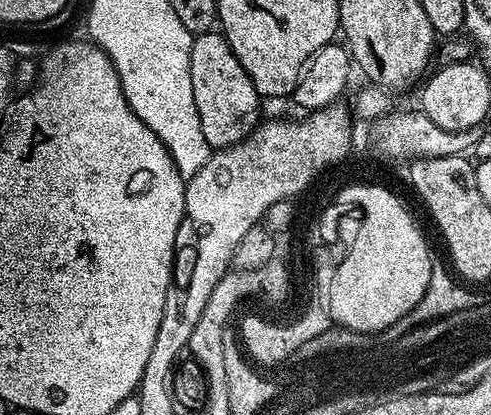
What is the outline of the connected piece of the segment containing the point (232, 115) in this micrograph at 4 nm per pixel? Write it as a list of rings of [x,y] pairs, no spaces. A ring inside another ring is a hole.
[[[220,32],[198,34],[191,44],[191,92],[195,92],[195,108],[199,112],[199,124],[203,124],[203,136],[214,150],[234,146],[258,125],[257,113],[263,105],[255,84],[243,72],[243,64],[235,60],[235,52]]]

